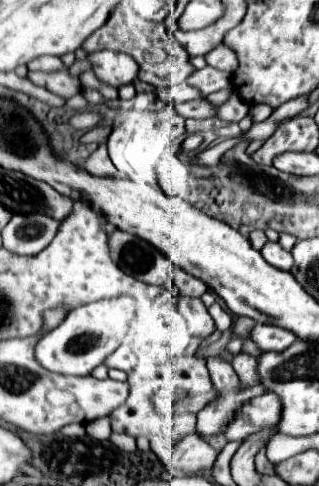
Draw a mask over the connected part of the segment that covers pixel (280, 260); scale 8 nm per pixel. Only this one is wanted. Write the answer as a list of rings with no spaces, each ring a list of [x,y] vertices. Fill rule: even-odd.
[[[267,241],[263,247],[261,247],[261,255],[267,263],[275,265],[277,269],[287,269],[293,265],[293,259],[291,259],[291,253],[285,251],[279,243],[273,243],[273,241]]]

